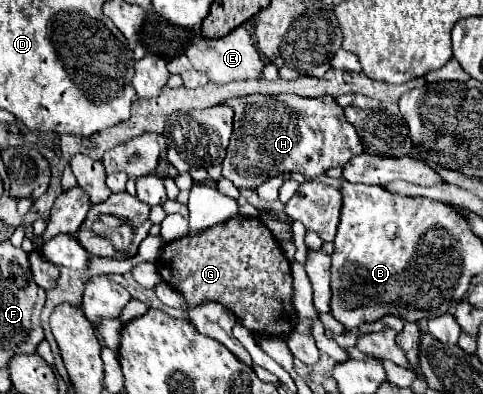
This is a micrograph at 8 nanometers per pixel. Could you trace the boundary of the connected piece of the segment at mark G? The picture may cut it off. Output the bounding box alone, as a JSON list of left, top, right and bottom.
[158,216,296,338]

